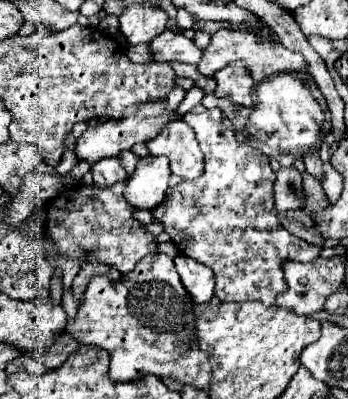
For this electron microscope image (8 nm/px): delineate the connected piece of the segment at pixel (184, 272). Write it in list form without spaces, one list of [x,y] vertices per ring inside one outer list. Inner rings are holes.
[[[183,254],[175,256],[173,262],[175,262],[179,278],[181,278],[185,290],[191,294],[193,302],[209,302],[213,298],[213,290],[215,290],[213,270]]]

